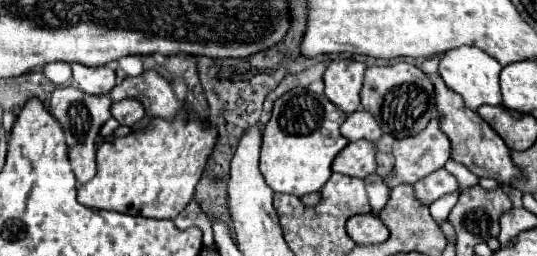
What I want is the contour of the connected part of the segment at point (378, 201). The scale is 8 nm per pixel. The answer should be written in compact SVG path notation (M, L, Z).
M374 173L370 177L364 179L366 181L366 191L368 191L368 199L370 199L370 205L372 205L372 211L374 213L380 213L384 209L384 205L388 203L388 189L386 185L380 181L380 177Z

